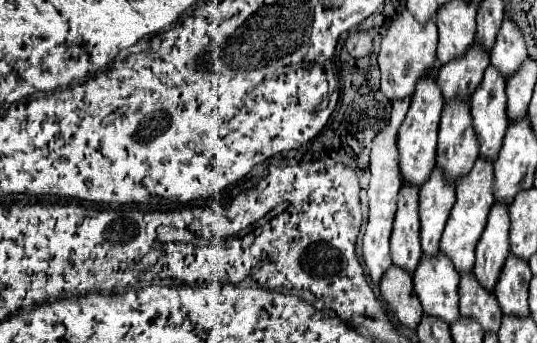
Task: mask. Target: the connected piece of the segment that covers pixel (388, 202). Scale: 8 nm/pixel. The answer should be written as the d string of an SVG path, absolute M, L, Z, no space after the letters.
M395 99L391 101L391 117L381 129L373 143L371 143L371 153L369 153L369 169L371 169L371 183L367 187L367 197L369 197L369 221L365 227L365 237L363 237L363 259L369 267L369 275L373 283L379 283L381 275L389 269L391 257L389 257L389 237L391 237L391 227L393 227L393 217L397 211L397 193L401 189L401 175L399 175L399 149L397 149L397 131L405 119L405 113L409 109L407 99Z

